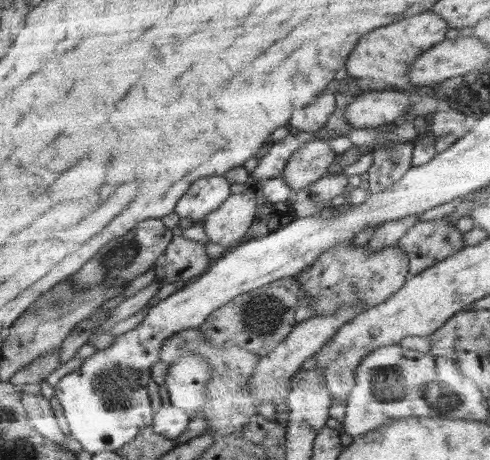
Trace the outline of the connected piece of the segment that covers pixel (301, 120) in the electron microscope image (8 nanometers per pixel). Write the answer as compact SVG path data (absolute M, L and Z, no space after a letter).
M334 94L320 95L312 105L294 111L289 123L299 131L314 133L324 127L336 108Z

